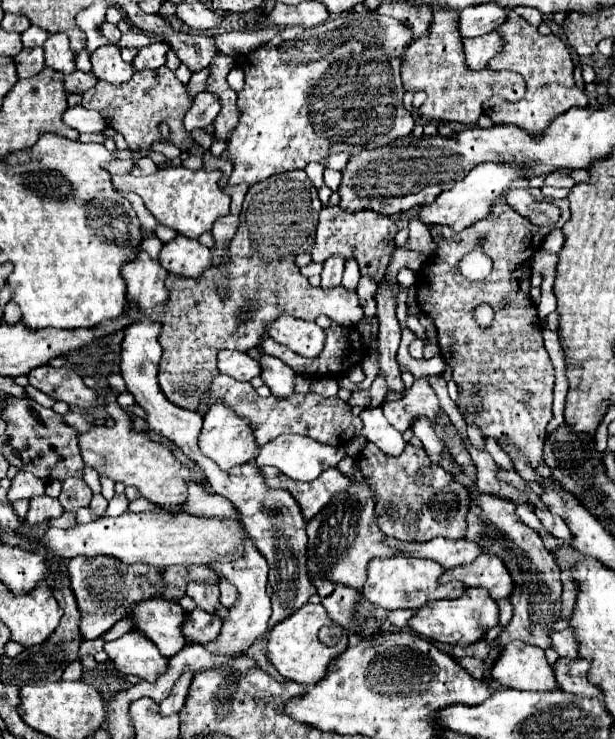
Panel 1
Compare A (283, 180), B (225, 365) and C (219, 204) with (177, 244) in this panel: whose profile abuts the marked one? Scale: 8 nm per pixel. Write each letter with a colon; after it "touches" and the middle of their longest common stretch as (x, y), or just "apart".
A: touches (190, 277)
B: apart
C: touches (187, 236)

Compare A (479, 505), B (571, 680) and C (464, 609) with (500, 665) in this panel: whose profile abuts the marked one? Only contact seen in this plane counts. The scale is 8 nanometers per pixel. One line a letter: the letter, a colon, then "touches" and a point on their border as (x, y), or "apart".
A: touches (504, 648)
B: touches (555, 677)
C: apart

